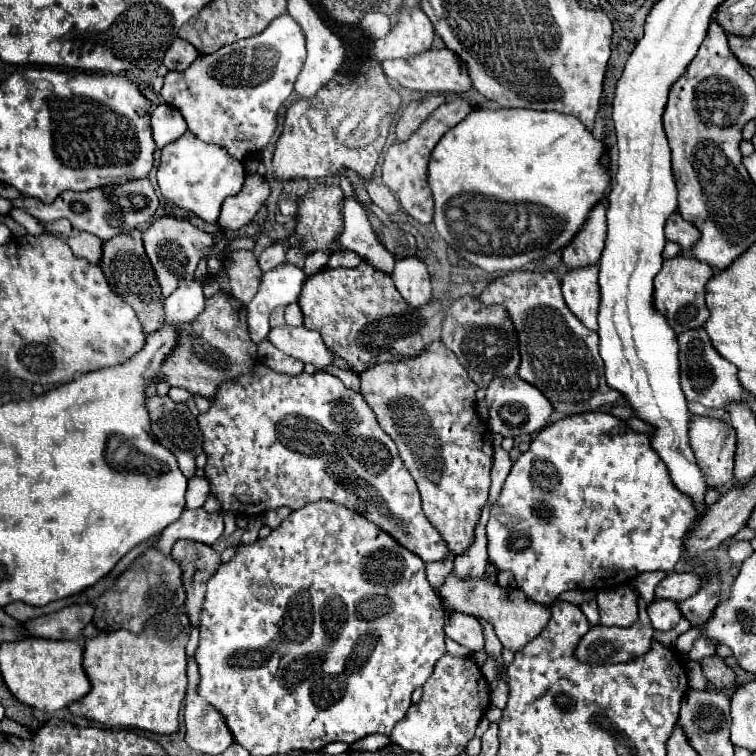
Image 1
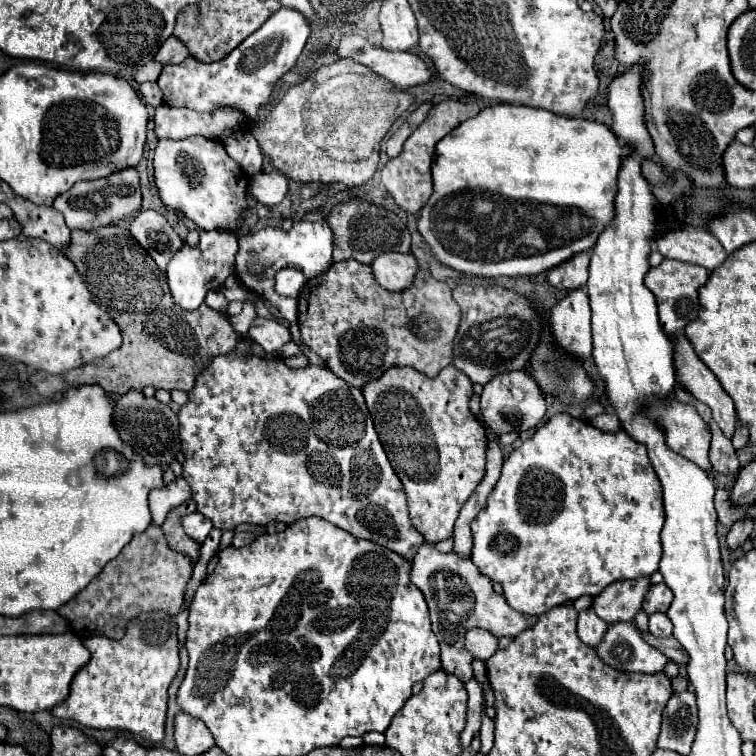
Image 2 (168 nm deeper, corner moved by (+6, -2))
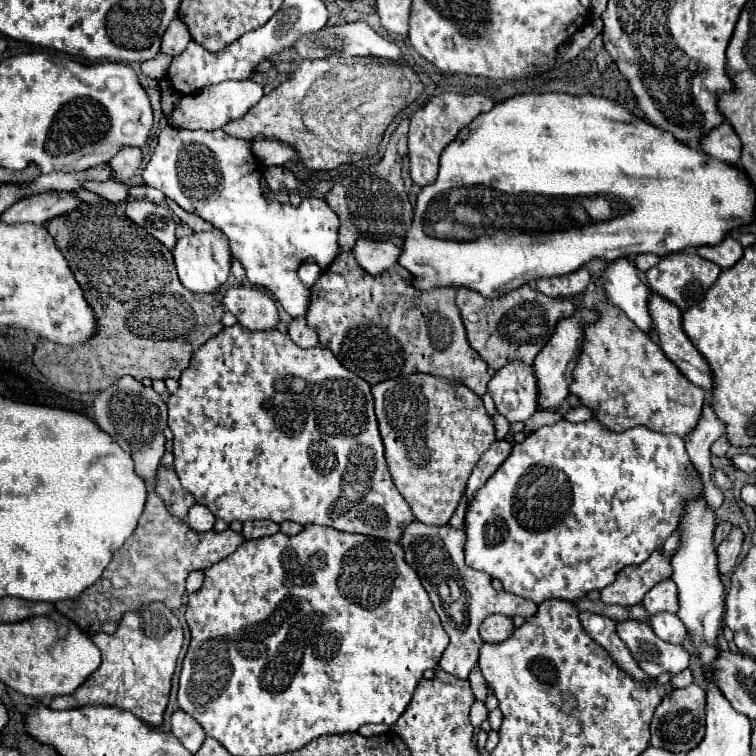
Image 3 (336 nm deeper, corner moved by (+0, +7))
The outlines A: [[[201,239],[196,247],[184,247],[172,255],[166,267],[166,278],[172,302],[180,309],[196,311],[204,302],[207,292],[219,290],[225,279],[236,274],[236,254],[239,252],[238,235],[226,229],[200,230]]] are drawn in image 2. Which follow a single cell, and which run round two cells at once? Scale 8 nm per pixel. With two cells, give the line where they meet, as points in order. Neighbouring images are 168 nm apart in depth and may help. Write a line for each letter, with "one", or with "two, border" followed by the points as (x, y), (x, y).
A: one

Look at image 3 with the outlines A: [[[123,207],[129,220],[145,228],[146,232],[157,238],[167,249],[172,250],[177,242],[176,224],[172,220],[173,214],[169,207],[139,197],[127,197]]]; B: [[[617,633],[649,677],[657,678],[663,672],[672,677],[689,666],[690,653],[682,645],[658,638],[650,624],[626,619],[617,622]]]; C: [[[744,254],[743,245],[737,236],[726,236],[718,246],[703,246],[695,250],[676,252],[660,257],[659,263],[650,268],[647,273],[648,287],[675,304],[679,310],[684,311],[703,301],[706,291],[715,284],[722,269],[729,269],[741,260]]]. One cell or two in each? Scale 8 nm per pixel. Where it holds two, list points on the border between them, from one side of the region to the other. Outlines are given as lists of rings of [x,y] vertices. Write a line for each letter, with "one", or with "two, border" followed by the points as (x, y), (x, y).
A: one
B: one
C: two, border (695, 250), (708, 259), (722, 268)

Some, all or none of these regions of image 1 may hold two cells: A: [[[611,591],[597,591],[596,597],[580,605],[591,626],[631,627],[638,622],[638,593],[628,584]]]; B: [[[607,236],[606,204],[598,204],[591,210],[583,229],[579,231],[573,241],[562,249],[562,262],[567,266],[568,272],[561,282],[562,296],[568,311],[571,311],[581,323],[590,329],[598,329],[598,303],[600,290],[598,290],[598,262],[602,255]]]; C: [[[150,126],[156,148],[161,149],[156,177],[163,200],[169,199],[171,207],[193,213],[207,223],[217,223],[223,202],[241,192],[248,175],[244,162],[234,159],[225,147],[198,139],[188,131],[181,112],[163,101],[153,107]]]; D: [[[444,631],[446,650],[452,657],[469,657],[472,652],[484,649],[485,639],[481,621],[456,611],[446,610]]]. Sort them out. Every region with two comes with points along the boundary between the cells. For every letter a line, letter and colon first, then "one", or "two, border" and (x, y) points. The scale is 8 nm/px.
A: two, border (595, 597), (599, 611), (600, 624)
B: two, border (596, 265), (582, 268), (568, 270)
C: two, border (187, 129), (179, 138), (160, 148)
D: two, border (446, 637), (449, 636), (471, 652)

